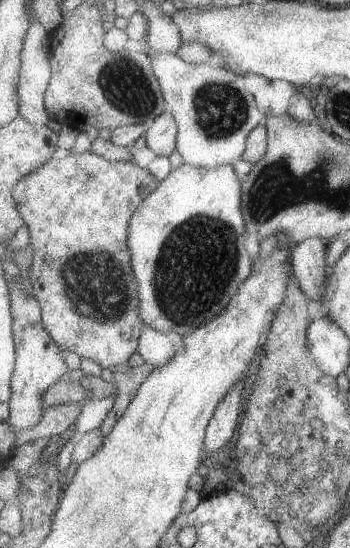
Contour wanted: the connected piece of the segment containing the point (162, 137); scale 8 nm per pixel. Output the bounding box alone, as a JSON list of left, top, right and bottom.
[145,109,178,156]

